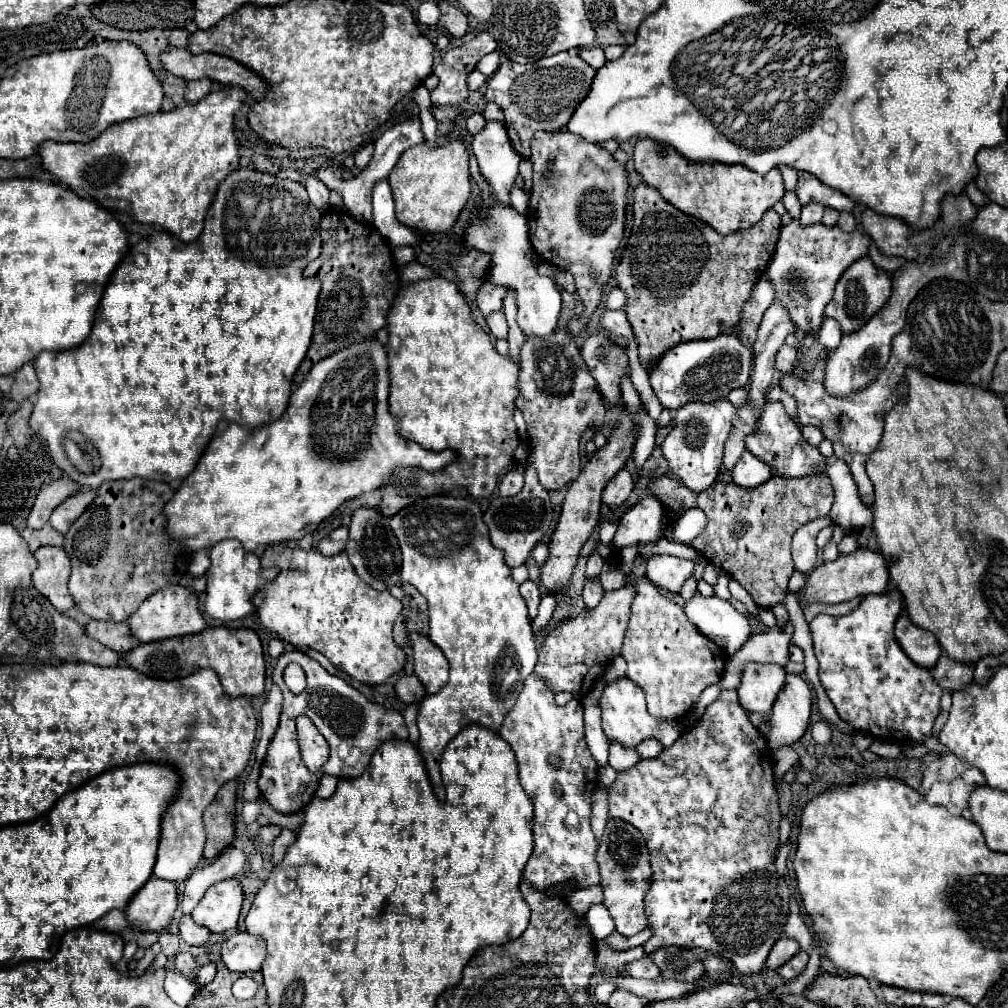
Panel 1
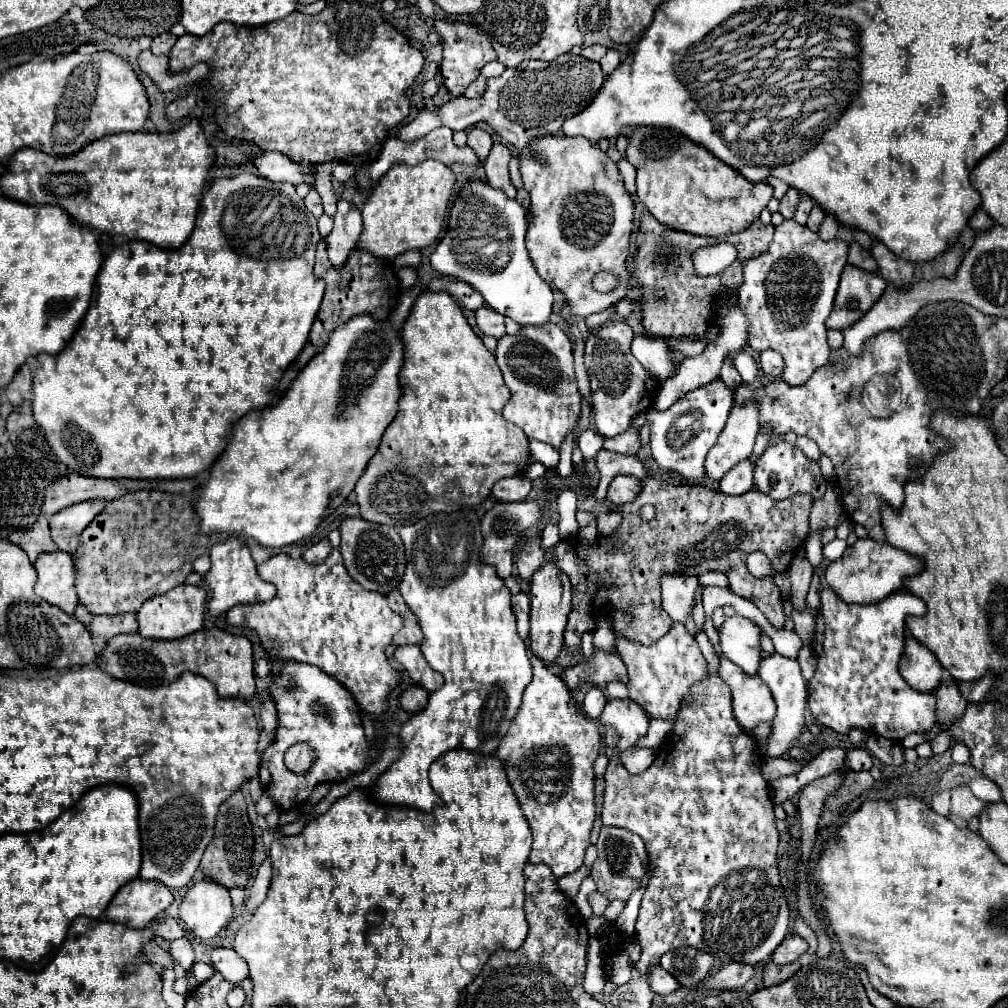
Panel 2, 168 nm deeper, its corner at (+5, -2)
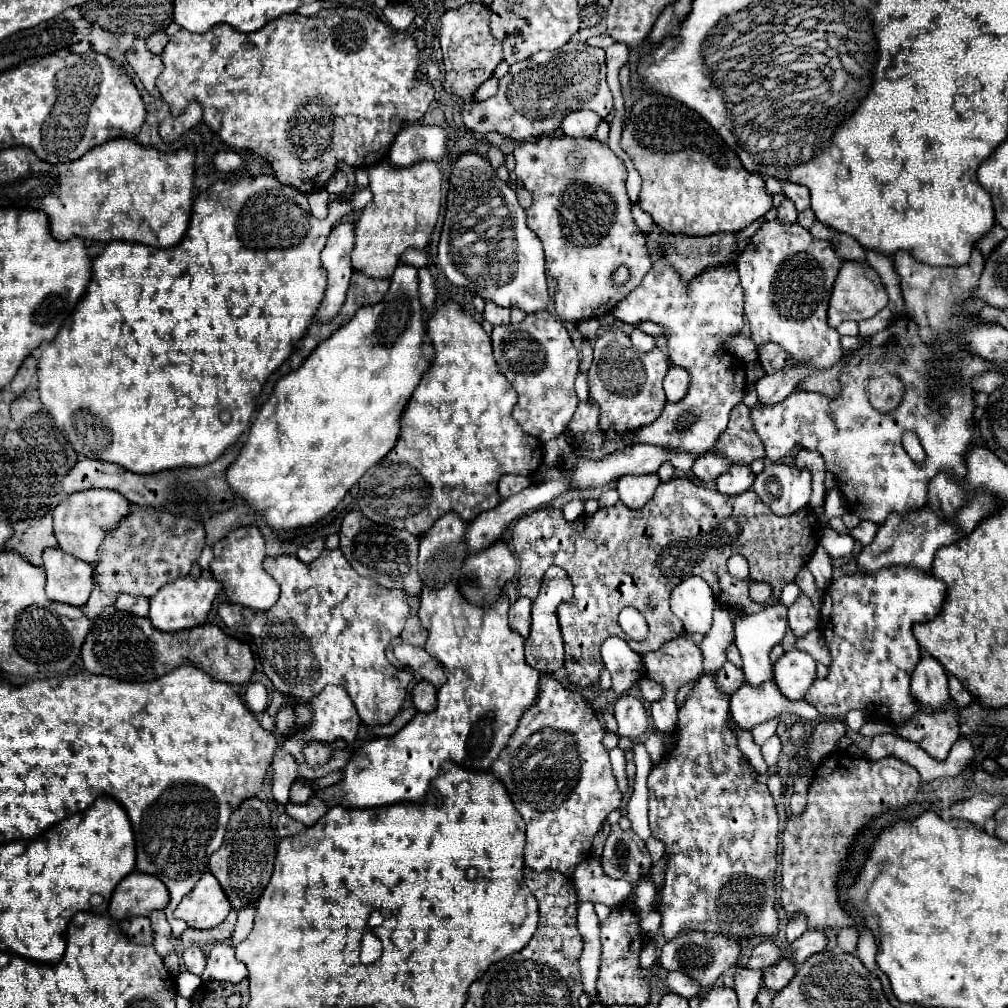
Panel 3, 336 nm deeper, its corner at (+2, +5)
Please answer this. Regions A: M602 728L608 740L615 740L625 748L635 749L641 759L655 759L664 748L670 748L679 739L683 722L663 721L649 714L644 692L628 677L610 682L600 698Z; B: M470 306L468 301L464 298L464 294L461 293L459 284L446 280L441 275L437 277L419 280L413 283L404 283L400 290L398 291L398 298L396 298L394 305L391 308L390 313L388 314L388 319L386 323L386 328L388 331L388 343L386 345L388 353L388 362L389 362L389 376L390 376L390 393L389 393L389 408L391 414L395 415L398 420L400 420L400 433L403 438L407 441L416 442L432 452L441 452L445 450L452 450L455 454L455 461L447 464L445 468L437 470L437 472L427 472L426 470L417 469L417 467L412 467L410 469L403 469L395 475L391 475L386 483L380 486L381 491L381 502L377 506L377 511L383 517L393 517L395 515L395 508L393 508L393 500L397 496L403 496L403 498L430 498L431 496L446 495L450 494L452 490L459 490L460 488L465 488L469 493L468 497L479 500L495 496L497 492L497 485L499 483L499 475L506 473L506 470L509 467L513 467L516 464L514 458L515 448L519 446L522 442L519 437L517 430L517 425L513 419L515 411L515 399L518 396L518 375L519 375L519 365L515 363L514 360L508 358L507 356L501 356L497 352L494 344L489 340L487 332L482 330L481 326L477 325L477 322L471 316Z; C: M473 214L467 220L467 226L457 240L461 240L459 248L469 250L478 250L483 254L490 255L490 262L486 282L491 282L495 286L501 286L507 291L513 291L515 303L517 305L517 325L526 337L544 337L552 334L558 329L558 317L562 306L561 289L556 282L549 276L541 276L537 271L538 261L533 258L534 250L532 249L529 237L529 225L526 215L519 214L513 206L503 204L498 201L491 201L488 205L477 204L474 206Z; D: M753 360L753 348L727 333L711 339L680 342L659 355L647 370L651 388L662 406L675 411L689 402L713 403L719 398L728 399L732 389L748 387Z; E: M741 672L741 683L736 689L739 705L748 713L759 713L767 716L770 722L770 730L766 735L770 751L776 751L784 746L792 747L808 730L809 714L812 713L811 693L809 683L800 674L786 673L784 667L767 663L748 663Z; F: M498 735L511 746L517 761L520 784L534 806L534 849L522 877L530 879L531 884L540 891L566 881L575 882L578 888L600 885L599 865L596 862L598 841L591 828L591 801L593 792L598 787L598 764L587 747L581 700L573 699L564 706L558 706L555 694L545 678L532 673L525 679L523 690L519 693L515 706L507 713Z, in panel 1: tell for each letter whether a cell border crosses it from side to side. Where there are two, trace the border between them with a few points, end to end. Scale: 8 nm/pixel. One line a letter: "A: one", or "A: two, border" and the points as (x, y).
A: two, border (664, 747), (656, 739), (650, 738), (641, 741), (634, 748)
B: one
C: one
D: one
E: two, border (786, 673), (777, 694), (768, 715)
F: one

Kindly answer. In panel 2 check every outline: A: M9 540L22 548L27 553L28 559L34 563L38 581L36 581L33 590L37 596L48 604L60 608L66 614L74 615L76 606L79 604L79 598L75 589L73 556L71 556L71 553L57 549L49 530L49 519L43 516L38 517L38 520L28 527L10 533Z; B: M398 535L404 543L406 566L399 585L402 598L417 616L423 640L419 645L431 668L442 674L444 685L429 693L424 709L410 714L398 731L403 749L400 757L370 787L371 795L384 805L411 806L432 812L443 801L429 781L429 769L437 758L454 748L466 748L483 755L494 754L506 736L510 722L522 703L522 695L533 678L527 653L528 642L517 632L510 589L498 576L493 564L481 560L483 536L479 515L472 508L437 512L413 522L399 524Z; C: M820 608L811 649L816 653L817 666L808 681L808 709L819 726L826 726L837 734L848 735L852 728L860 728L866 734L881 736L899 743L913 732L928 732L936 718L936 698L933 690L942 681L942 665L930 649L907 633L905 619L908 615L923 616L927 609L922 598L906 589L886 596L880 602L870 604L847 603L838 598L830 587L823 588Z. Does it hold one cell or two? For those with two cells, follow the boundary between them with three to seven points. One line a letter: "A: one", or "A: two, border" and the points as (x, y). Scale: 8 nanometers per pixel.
A: two, border (57, 549), (43, 551), (34, 562)
B: one
C: two, border (906, 632), (902, 653), (898, 662), (898, 671), (915, 689), (932, 692)

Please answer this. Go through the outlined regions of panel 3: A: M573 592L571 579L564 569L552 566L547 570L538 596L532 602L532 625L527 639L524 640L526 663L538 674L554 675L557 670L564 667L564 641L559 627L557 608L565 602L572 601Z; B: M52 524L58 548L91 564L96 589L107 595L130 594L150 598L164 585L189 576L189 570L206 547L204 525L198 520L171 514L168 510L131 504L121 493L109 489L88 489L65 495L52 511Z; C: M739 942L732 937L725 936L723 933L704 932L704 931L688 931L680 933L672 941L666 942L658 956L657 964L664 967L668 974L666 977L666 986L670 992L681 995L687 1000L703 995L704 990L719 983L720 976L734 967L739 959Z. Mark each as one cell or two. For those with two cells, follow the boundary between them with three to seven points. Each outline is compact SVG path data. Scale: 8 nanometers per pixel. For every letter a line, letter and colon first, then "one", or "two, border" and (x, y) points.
A: one
B: two, border (132, 504), (129, 513), (101, 541), (97, 551), (97, 561), (92, 566)
C: two, border (668, 972), (670, 970), (684, 972), (704, 989)

